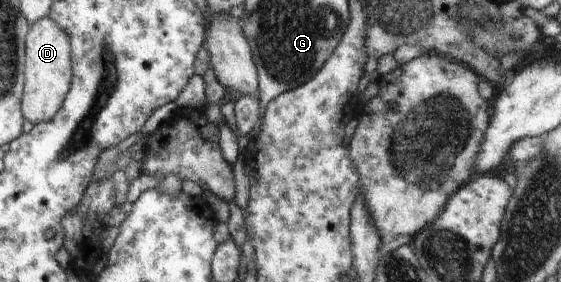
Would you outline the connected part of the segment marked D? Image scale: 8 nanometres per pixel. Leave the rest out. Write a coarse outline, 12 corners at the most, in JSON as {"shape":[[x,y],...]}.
{"shape":[[49,17],[25,39],[21,110],[52,120],[71,88],[69,36]]}

